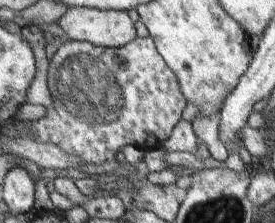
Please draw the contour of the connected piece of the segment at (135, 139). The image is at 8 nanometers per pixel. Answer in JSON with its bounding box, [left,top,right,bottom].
[35,36,190,165]

